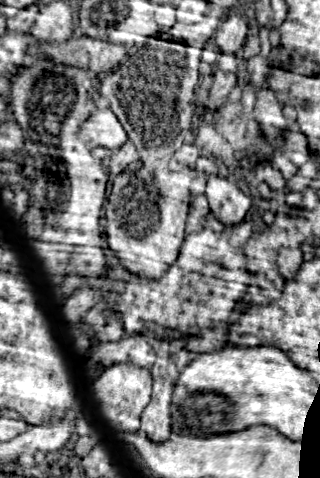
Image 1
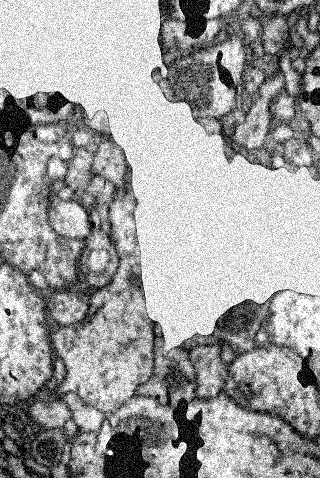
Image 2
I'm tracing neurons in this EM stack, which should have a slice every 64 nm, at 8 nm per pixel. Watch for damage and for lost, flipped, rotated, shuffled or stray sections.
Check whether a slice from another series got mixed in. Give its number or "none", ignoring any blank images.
none

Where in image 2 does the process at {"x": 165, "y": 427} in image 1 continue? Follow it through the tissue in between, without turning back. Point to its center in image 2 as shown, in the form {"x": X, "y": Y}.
{"x": 212, "y": 373}

